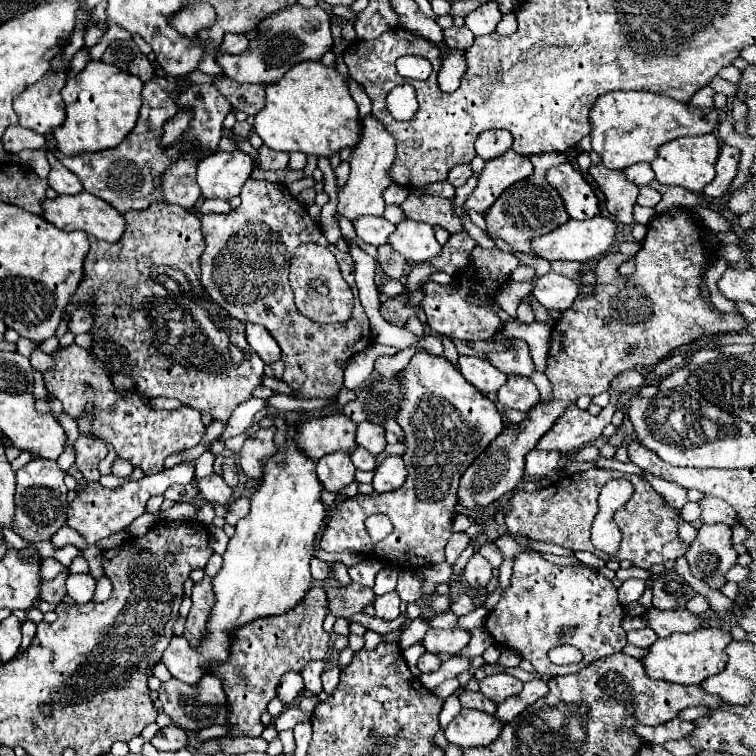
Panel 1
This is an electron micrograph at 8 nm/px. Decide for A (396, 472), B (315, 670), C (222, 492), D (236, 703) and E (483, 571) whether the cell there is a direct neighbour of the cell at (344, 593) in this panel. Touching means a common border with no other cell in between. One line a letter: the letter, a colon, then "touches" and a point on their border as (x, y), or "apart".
A: apart
B: apart
C: apart
D: touches (326, 598)
E: apart

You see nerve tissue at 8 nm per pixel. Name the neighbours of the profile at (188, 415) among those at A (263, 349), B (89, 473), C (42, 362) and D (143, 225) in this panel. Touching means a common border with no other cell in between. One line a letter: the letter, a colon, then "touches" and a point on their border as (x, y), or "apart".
A: apart
B: touches (101, 439)
C: touches (50, 367)
D: touches (101, 362)

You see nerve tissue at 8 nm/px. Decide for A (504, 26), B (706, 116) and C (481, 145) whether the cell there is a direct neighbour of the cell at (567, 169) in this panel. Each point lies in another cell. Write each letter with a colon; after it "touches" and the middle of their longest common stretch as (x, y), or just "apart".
A: apart
B: apart
C: apart

